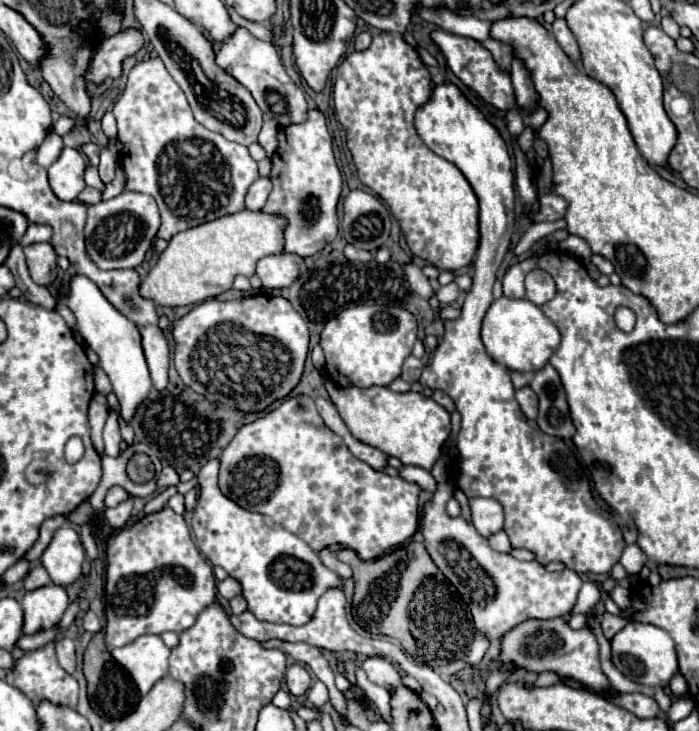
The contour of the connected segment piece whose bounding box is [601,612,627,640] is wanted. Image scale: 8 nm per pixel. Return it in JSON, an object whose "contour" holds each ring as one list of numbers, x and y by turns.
{"contour":[[605,612,603,614,603,618,601,618,601,626,603,626,603,632,605,632,605,636,607,636,607,640,611,640,623,626,627,624,627,620,623,620,623,618,617,618,617,616,613,616,613,614,609,614,609,612]]}

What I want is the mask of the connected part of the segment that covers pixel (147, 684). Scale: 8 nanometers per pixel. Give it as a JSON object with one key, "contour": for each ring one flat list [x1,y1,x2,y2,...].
{"contour":[[145,634,127,646,113,648,111,656,131,674,141,694,147,694,157,680,169,674,169,648,153,634]]}

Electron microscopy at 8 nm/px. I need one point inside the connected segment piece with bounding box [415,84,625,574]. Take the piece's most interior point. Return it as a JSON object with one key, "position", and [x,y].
{"position":[549,509]}

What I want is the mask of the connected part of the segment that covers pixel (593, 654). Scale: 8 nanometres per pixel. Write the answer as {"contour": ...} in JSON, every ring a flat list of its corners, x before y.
{"contour":[[563,618,553,620,525,620,501,636,501,652,497,668,511,674,519,668,527,672,555,672,561,678,571,678,579,682,585,690,597,694,615,694,617,690,609,684,609,678,601,670,599,644,589,628,571,630]]}

